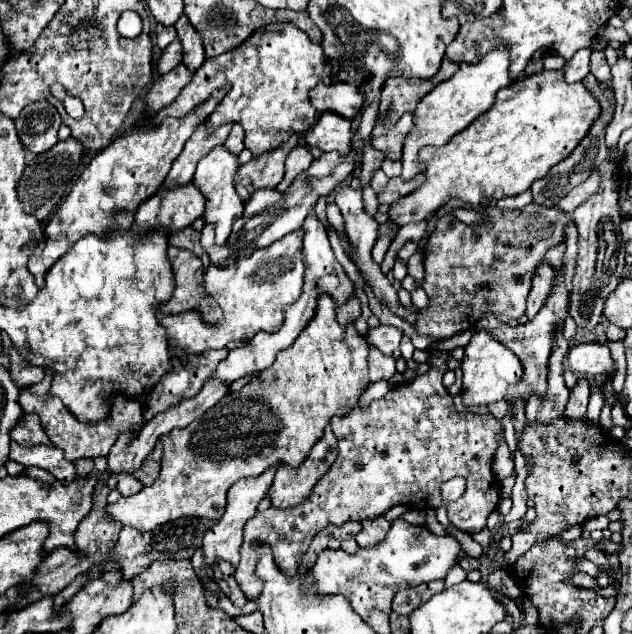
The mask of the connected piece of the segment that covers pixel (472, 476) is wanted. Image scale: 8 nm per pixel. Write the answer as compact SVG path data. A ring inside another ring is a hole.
M428 348L428 352L431 354L430 369L426 373L417 375L413 381L399 383L385 397L371 401L365 409L355 405L347 415L331 419L333 433L339 441L339 453L305 501L289 509L269 507L247 521L235 579L249 599L257 597L261 591L261 583L253 579L257 561L251 549L253 539L269 543L281 571L295 575L311 539L323 527L343 525L345 521L377 519L399 503L413 509L447 505L449 523L453 527L465 533L481 533L485 529L487 517L499 503L501 489L491 473L491 461L497 453L503 425L491 413L459 413L442 383L448 353L433 348ZM453 477L465 477L467 489L459 501L449 505L441 497L441 483Z

